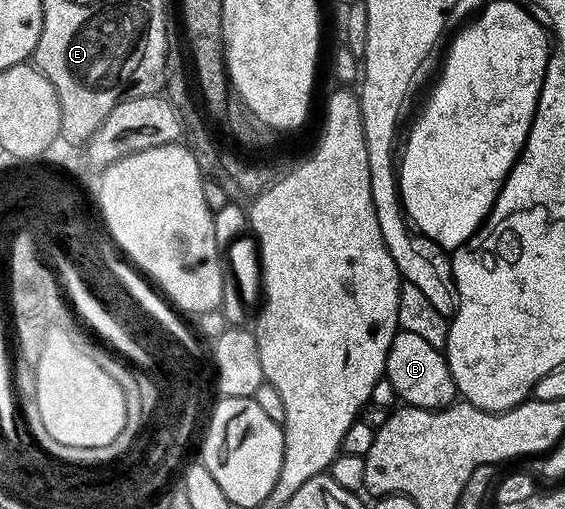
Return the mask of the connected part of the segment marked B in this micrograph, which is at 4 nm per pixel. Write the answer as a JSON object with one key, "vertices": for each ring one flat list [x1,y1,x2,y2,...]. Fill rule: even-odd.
{"vertices":[[399,330,395,335,388,349,384,377,392,381,392,389,396,389,399,400,412,407,436,411,450,406,456,399,454,378,446,363,445,354,439,348,428,345,428,341,424,341,424,337,417,333]]}

